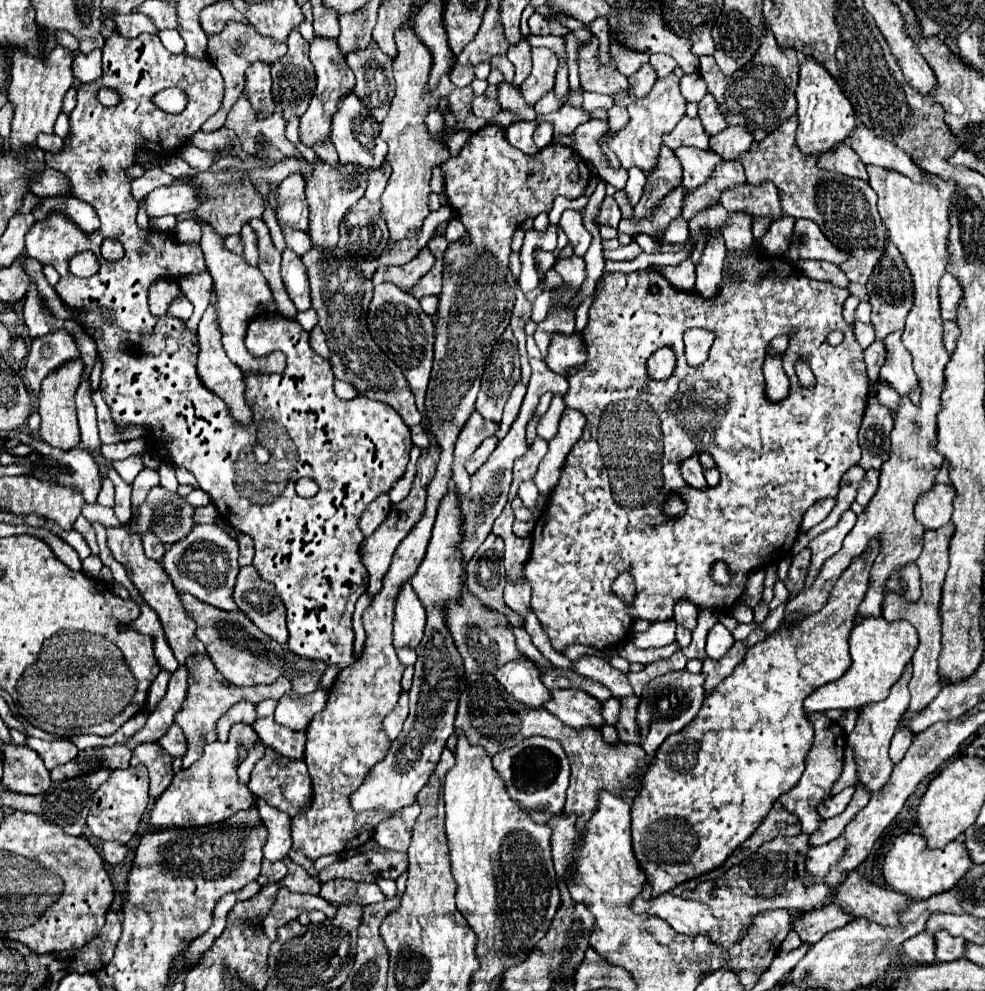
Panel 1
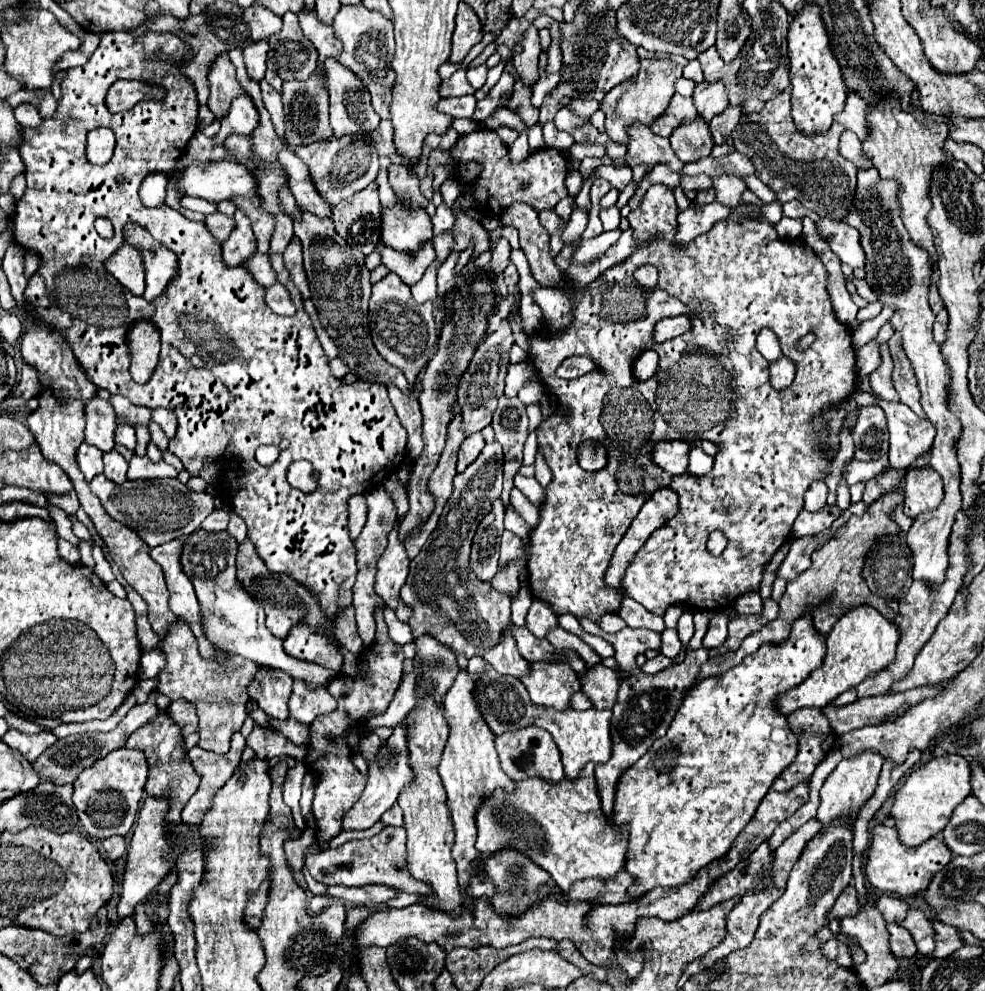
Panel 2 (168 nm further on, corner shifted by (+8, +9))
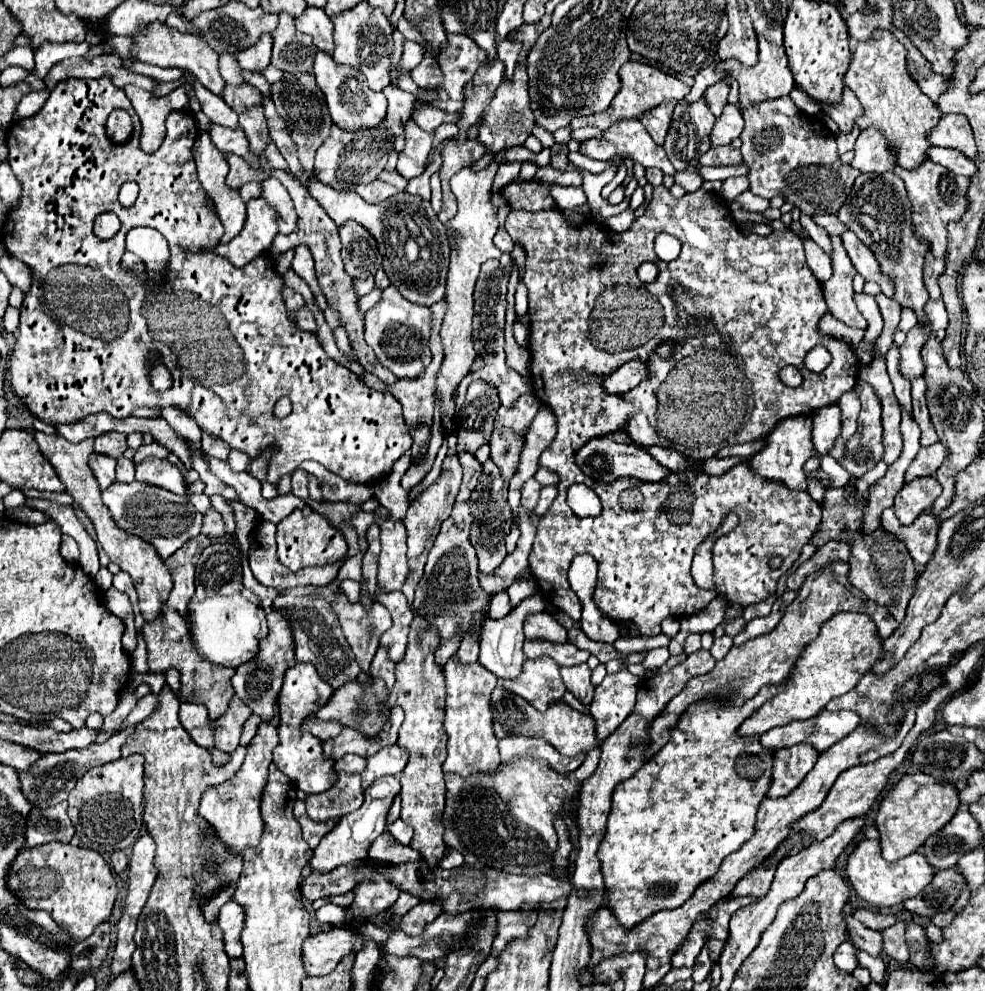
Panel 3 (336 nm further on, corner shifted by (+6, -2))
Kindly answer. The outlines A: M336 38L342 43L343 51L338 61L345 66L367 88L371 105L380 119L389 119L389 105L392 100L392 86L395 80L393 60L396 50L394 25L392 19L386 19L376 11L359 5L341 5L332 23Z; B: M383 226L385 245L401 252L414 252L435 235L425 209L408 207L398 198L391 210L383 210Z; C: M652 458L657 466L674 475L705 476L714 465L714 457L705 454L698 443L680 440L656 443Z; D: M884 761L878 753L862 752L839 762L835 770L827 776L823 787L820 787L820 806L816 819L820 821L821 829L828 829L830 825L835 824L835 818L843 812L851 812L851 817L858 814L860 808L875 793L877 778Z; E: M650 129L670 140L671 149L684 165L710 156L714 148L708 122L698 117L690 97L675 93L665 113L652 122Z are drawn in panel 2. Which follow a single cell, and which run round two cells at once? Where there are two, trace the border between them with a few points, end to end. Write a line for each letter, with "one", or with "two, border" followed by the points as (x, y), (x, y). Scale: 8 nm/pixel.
A: one
B: one
C: two, border (693, 444), (688, 452), (687, 469), (689, 473)
D: one
E: two, border (697, 117), (681, 123), (670, 134), (668, 139)

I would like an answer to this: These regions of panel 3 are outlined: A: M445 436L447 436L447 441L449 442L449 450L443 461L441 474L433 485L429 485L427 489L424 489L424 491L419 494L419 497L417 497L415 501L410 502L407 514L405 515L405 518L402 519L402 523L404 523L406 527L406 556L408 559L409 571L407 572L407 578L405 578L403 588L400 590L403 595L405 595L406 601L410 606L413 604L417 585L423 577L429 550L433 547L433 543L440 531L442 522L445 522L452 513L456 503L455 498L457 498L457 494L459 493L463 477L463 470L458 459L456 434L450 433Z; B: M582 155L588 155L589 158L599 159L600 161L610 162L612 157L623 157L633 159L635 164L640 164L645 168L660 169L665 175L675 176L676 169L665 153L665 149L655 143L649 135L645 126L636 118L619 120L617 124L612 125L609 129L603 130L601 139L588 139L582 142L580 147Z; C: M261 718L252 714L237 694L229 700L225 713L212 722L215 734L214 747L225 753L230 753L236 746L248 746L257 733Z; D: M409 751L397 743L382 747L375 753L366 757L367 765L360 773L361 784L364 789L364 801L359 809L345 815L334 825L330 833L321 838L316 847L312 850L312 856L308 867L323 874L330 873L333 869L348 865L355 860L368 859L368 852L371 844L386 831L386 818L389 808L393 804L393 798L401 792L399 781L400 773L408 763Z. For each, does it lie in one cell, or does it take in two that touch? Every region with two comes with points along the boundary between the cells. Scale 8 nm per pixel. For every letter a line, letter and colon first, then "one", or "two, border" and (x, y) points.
A: one
B: one
C: two, border (251, 713), (241, 725), (237, 744)
D: two, border (398, 776), (393, 774), (383, 775), (364, 790)

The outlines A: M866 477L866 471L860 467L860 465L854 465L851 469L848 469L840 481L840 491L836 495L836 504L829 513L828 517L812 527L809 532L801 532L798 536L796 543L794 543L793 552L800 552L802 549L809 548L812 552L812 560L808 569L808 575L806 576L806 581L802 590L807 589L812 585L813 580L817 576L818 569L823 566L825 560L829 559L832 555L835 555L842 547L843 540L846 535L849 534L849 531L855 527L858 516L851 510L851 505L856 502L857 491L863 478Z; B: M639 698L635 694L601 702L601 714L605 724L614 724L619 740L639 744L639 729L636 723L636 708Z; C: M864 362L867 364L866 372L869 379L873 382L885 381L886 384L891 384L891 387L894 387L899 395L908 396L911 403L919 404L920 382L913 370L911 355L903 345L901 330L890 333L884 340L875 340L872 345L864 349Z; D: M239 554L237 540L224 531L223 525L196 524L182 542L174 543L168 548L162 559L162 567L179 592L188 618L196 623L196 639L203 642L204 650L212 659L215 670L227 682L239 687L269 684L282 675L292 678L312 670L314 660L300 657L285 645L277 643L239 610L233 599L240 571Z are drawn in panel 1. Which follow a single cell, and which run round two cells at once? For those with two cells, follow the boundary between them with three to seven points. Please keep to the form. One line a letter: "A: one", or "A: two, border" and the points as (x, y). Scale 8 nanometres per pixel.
A: two, border (850, 508), (833, 526), (817, 534), (807, 544), (808, 547)
B: two, border (619, 698), (620, 708), (615, 723)
C: two, border (884, 340), (885, 361), (880, 367), (880, 380)
D: two, border (179, 592), (188, 592), (222, 610), (239, 610)

